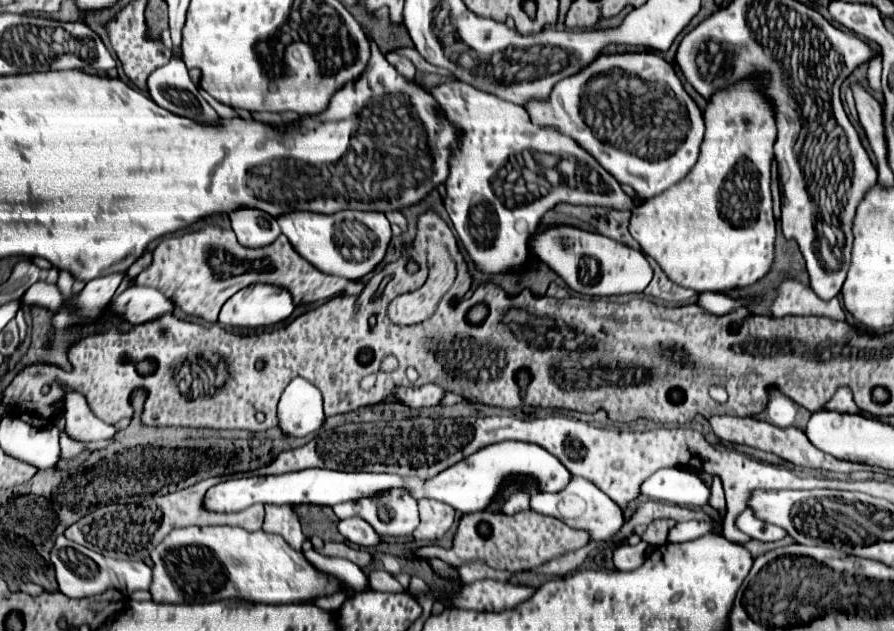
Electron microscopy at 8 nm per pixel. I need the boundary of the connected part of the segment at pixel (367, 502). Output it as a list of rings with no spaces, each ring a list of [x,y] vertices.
[[[390,488],[390,492],[374,498],[336,504],[334,512],[338,518],[394,518],[394,530],[402,530],[402,536],[410,536],[420,524],[416,500],[404,488]]]

